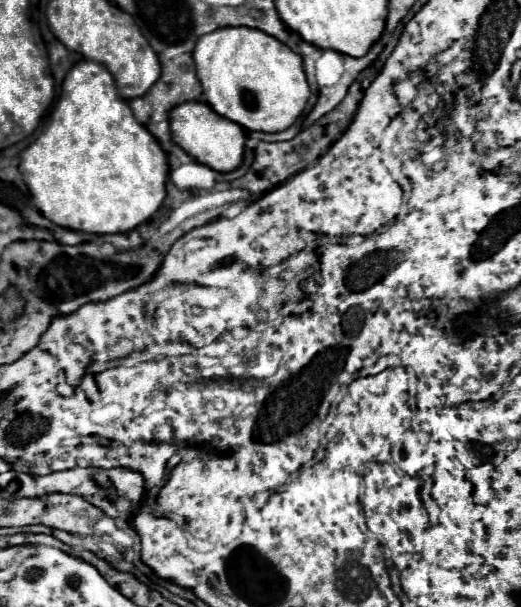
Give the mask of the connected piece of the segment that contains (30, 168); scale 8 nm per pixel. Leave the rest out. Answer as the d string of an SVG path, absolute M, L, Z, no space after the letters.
M83 60L79 62L77 66L73 66L73 70L65 76L63 80L63 86L61 86L61 96L59 96L59 102L55 104L53 112L49 115L43 129L41 130L41 136L21 152L19 160L19 170L23 174L23 180L33 196L33 202L35 206L39 208L39 212L51 220L53 224L57 226L63 226L63 228L69 228L69 230L79 230L79 232L87 232L87 234L117 234L117 232L129 232L133 230L135 226L143 224L145 220L149 220L157 210L159 206L163 204L165 200L165 182L167 182L167 174L169 174L169 164L167 164L167 154L159 146L159 142L155 140L154 136L149 134L149 130L135 120L129 104L117 94L117 88L115 88L115 80L111 76L111 72L99 64L99 62L91 62L91 60Z

